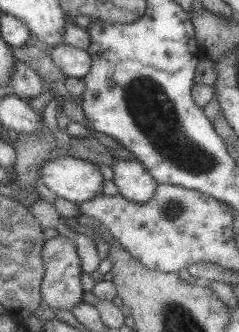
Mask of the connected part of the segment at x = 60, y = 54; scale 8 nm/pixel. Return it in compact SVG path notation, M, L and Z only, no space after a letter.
M57 45L48 51L50 58L63 77L82 79L91 67L91 58L83 49L73 48L69 45Z

